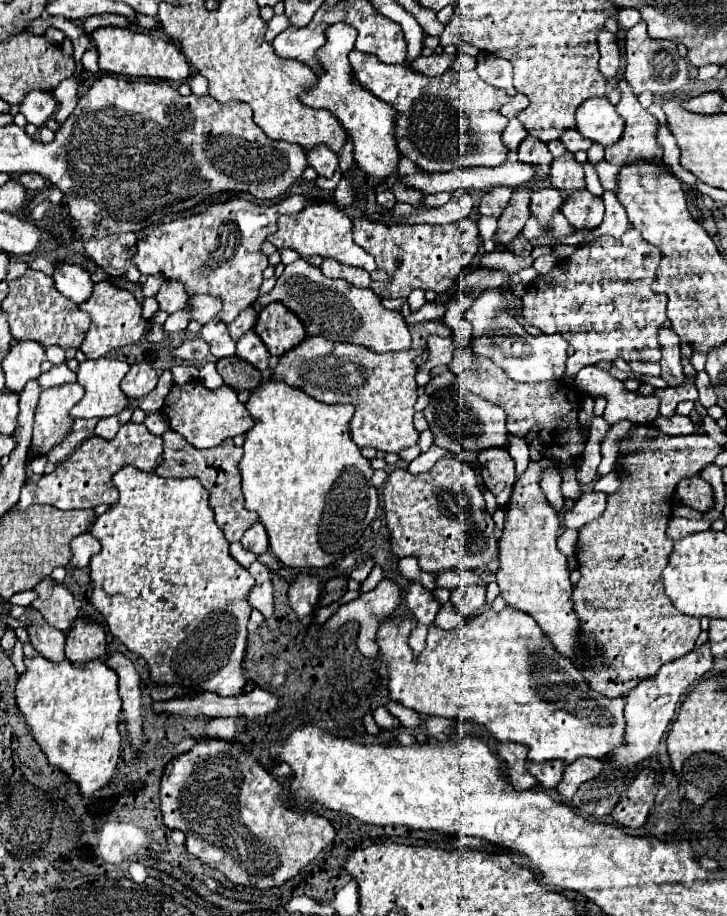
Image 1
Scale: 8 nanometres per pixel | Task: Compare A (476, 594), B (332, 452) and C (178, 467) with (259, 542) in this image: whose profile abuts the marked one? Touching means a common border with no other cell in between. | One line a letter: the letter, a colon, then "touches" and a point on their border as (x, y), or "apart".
A: apart
B: touches (266, 533)
C: touches (248, 528)

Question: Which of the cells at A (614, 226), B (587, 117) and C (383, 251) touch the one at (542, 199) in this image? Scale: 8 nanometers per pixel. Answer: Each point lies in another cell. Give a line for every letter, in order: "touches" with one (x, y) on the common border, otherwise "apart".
A: apart
B: apart
C: apart

